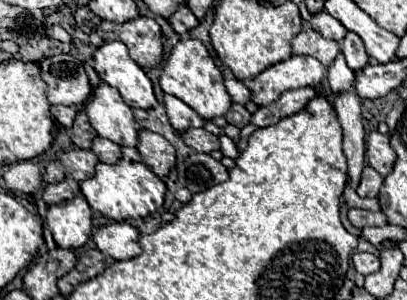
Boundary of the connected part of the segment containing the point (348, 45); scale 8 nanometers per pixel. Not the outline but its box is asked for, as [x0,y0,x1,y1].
[343,31,367,71]

